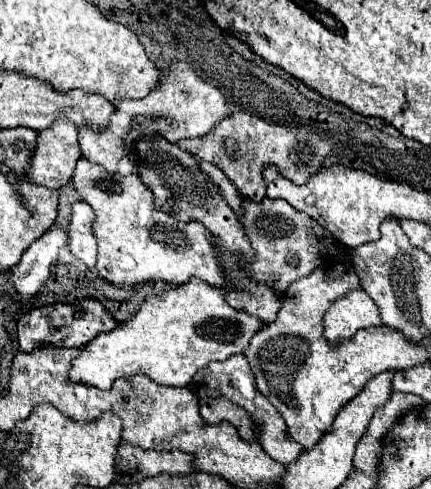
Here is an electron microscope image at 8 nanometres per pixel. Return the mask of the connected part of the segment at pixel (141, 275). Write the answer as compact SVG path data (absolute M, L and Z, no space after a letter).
M85 157L77 161L75 173L73 173L75 189L81 195L81 201L87 201L95 209L95 235L99 241L99 255L97 255L97 271L103 279L107 279L111 285L121 289L135 289L141 285L147 285L149 281L167 281L173 285L183 285L191 277L199 277L215 287L227 287L227 271L219 263L219 251L213 245L211 231L203 227L201 221L187 221L181 223L173 213L161 211L155 207L155 195L153 191L139 179L139 175L121 175L121 173L107 173L103 167L89 163Z

